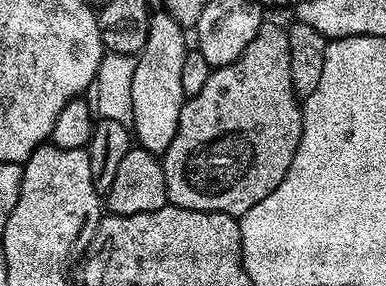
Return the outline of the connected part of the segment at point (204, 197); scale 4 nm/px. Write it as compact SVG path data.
M265 24L261 26L258 36L246 44L246 52L230 64L215 67L202 92L187 99L180 110L178 132L174 132L170 148L166 148L162 155L169 203L191 210L213 210L233 216L254 208L254 204L266 200L266 196L282 184L302 136L303 119L302 102L290 76L288 31L283 25Z

